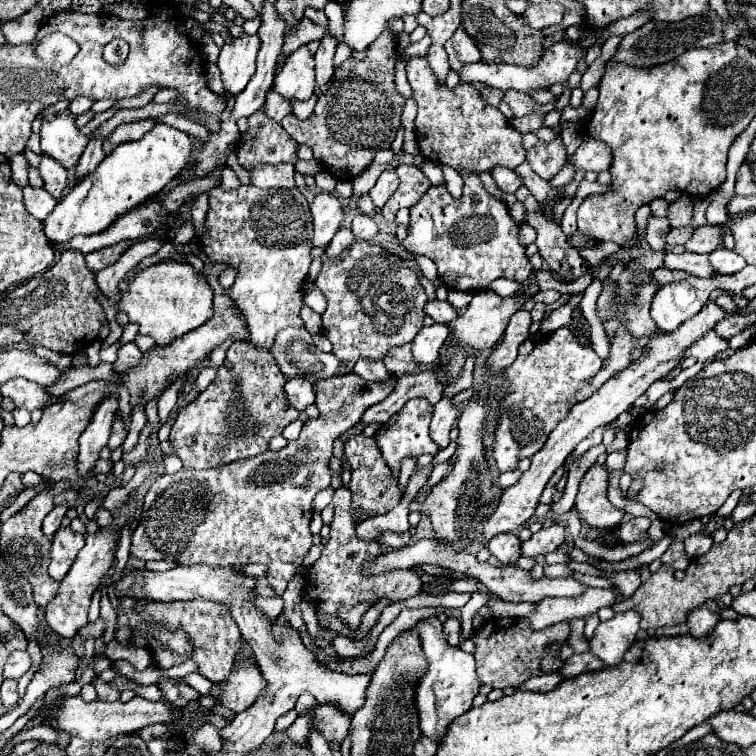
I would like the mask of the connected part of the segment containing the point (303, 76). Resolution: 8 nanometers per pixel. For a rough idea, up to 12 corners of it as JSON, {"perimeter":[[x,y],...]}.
{"perimeter":[[292,52],[274,78],[286,100],[314,94],[314,58]]}

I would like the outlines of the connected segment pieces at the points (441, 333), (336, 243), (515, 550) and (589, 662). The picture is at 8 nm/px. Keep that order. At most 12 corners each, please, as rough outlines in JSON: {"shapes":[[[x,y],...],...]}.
{"shapes":[[[444,324],[424,326],[412,340],[418,368],[436,362],[448,338]],[[340,228],[324,248],[326,258],[338,258],[356,242],[350,228]],[[502,532],[488,542],[488,550],[504,564],[520,556],[520,540]],[[590,652],[572,654],[562,672],[566,678],[604,668]]]}

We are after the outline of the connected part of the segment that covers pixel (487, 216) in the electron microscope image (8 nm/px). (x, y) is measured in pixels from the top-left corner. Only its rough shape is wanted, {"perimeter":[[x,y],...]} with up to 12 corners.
{"perimeter":[[464,174],[430,186],[396,244],[440,282],[488,290],[534,268],[508,206]]}

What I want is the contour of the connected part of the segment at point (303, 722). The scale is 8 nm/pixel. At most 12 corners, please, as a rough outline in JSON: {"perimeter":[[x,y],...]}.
{"perimeter":[[298,716],[286,736],[298,744],[308,742],[310,716]]}

